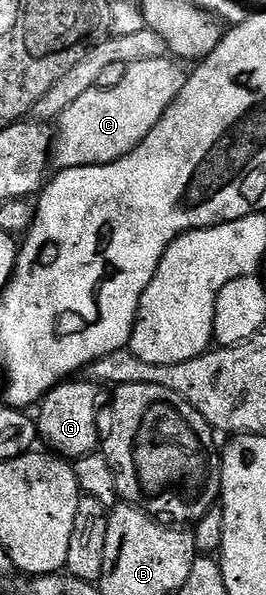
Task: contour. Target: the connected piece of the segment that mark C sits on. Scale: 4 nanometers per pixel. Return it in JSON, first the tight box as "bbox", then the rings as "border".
{"bbox":[52,57,187,170],"border":[[[173,57],[157,58],[156,60],[140,60],[126,68],[124,80],[116,84],[116,88],[97,88],[84,92],[80,100],[76,100],[56,119],[56,129],[52,134],[52,162],[58,170],[80,168],[81,166],[99,166],[120,160],[132,152],[156,128],[160,116],[180,96],[180,88],[184,88],[187,71]]]}

